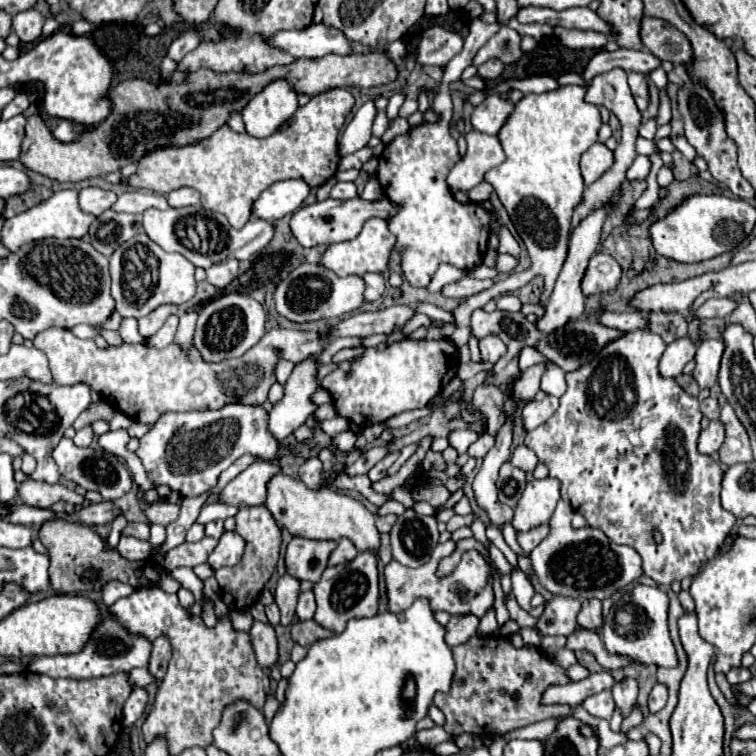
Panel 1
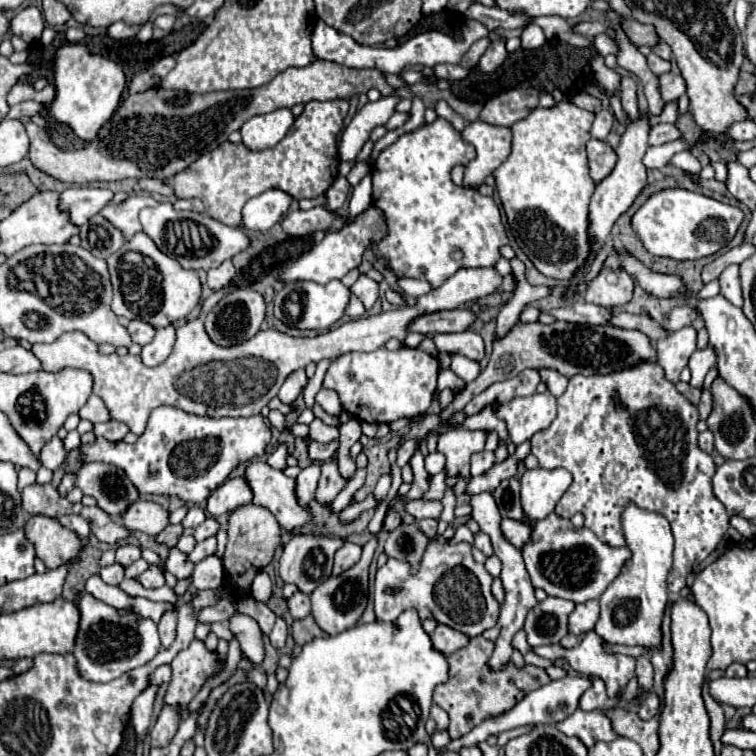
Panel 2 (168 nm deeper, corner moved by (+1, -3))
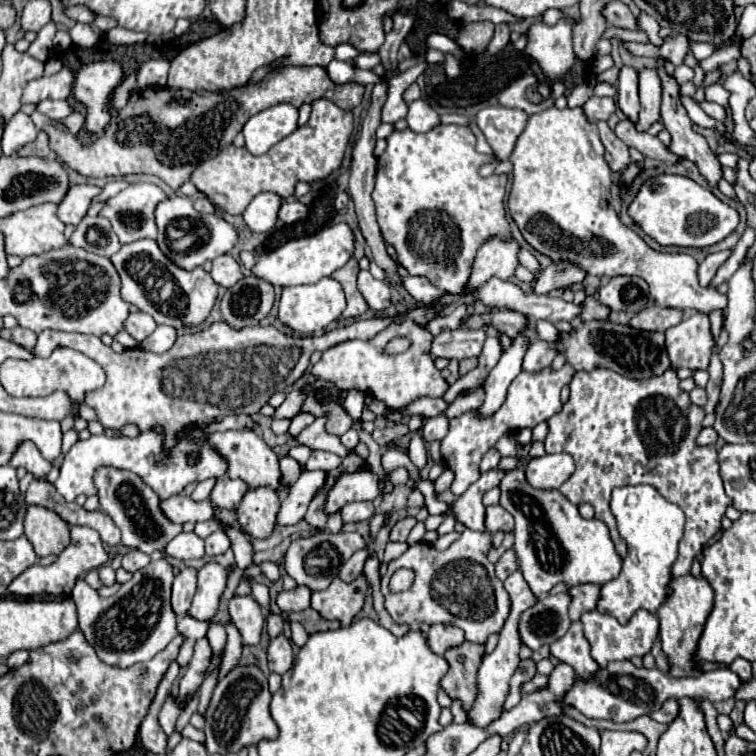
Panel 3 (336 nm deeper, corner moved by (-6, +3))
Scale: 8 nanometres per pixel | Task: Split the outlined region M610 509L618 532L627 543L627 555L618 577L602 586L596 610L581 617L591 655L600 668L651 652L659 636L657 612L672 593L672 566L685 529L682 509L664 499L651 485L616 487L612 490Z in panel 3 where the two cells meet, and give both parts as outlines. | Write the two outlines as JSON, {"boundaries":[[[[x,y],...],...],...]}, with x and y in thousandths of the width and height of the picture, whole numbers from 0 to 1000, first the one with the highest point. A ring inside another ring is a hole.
{"boundaries":[[[[861,642],[815,644],[810,648],[807,673],[815,685],[817,704],[829,718],[829,734],[824,738],[823,753],[817,763],[796,775],[795,791],[788,807],[800,813],[810,813],[819,824],[827,825],[844,807],[869,812],[872,803],[886,790],[889,749],[897,737],[898,717],[905,708],[906,683],[897,668],[878,660]]],[[[791,807],[776,808],[769,816],[775,847],[780,852],[782,866],[794,880],[804,881],[807,876],[833,874],[839,869],[852,869],[861,858],[872,841],[872,819],[869,812],[853,807],[844,807],[827,825],[819,824],[810,813],[792,811]]]]}

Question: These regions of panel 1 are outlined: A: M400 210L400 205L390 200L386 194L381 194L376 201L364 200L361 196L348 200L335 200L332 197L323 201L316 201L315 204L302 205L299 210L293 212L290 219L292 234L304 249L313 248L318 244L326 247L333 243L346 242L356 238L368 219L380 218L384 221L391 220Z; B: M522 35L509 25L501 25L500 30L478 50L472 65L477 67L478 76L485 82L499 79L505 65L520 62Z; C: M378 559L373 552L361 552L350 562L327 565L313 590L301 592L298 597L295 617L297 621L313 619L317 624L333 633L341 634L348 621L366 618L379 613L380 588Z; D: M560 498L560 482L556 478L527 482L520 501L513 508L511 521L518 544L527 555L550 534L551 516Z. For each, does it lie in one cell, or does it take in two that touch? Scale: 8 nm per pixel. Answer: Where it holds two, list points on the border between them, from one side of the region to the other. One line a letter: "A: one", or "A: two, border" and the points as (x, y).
A: one
B: two, border (504, 65), (498, 59), (493, 58), (484, 61), (477, 67)
C: two, border (313, 590), (316, 604), (313, 618)
D: two, border (549, 524), (542, 523), (517, 533)

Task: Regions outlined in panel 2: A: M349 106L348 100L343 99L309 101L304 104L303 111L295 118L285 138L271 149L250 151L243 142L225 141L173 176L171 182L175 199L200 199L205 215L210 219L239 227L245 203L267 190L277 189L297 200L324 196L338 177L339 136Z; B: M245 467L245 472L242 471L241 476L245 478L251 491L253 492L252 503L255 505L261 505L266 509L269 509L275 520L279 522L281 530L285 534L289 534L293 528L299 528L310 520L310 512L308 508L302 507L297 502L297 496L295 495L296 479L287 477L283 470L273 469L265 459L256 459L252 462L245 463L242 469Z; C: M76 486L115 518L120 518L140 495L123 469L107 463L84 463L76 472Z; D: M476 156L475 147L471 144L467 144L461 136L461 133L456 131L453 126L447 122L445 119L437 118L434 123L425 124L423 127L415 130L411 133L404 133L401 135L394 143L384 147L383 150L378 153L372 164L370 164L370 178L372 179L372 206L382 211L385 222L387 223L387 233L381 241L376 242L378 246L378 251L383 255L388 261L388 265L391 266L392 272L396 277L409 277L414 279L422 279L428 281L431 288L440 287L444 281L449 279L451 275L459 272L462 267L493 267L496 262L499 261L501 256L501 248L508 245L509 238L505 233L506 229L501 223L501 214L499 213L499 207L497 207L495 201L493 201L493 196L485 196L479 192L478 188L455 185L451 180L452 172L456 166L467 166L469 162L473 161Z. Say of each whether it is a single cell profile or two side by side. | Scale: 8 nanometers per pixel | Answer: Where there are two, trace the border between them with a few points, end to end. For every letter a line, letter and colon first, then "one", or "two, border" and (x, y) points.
A: one
B: one
C: one
D: one

